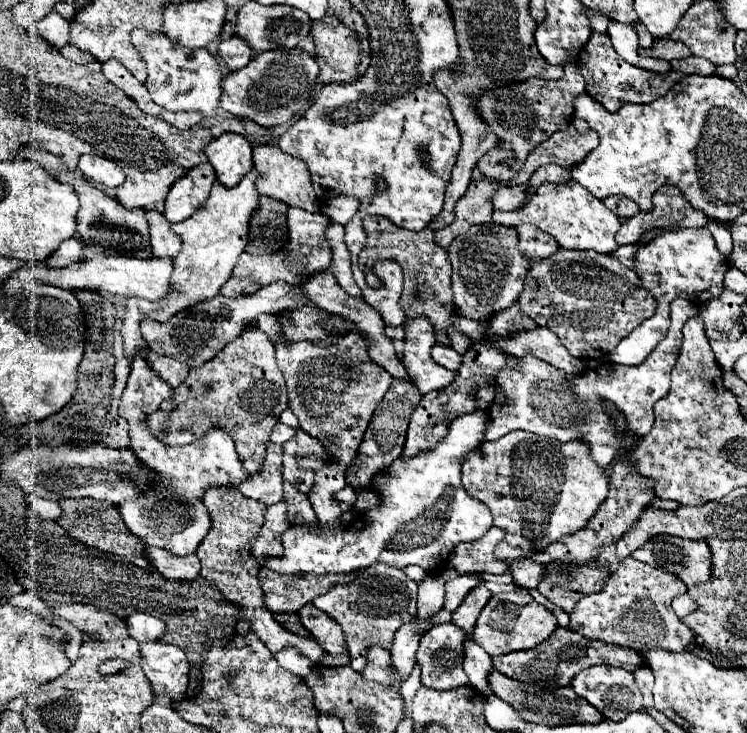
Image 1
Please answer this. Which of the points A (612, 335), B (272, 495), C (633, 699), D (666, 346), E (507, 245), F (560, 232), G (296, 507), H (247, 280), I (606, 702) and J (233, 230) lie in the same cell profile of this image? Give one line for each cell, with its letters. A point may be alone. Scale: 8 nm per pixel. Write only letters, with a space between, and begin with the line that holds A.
A
B
C I
D
E
F
G
H
J

